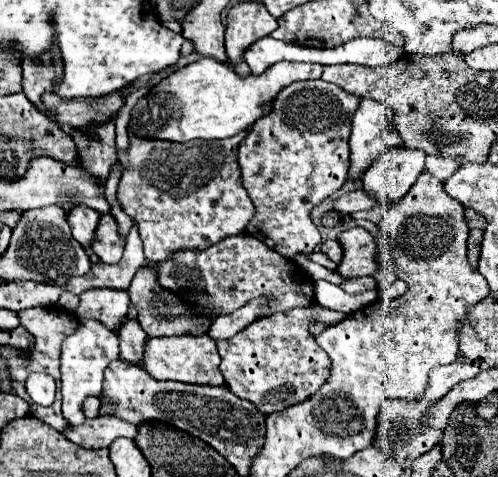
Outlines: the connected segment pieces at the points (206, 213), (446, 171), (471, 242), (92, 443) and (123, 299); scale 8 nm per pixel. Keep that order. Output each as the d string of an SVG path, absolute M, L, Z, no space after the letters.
M128 130L128 148L118 152L122 176L116 198L122 210L140 224L146 260L162 264L176 252L202 252L228 236L244 234L254 218L254 204L242 184L238 144L246 132L226 140L146 140Z
M442 154L426 156L426 172L430 172L432 176L436 176L440 180L448 180L460 166L462 166L460 158L450 158L450 156L442 156Z
M472 230L468 236L468 262L472 268L478 266L478 258L480 258L480 242L482 242L482 230Z
M98 416L94 420L86 420L82 426L66 428L64 436L82 448L108 448L116 438L134 438L136 426L114 416Z
M94 288L80 294L80 306L76 316L102 320L110 330L116 330L122 318L128 314L130 296L128 290L114 288Z

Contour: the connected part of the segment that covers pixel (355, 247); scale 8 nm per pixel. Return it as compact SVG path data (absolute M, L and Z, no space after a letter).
M352 228L338 236L344 258L338 264L336 272L344 278L358 278L358 276L374 276L380 272L382 264L378 260L378 238L368 232L366 228Z

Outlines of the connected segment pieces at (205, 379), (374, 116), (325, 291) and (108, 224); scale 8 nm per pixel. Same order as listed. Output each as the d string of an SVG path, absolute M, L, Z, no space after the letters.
M174 336L174 338L150 338L146 342L142 368L156 380L182 380L192 384L224 384L218 370L220 356L216 342L210 336Z
M362 98L352 118L350 136L350 172L348 178L356 180L386 148L402 146L402 138L390 124L390 108L376 100Z
M316 280L314 282L314 298L318 304L330 308L330 310L342 310L346 314L351 314L366 306L378 292L372 290L372 292L364 292L362 296L350 295L340 286L332 284L332 282L326 282L326 280Z
M102 214L92 250L104 264L116 264L124 252L124 238L118 230L118 222L110 214Z

